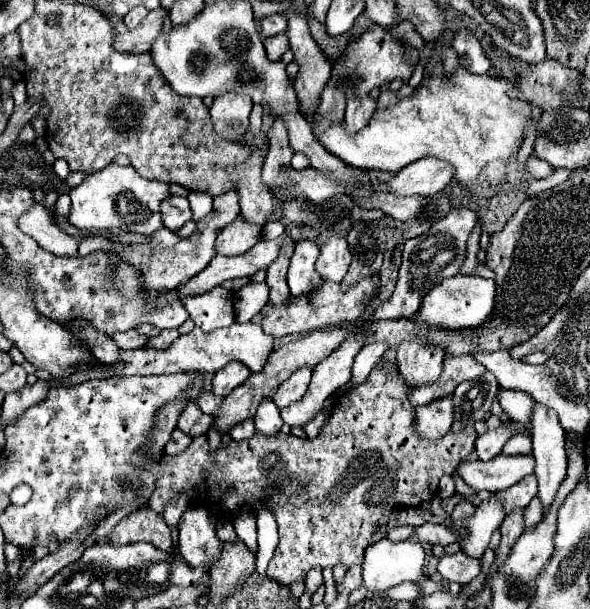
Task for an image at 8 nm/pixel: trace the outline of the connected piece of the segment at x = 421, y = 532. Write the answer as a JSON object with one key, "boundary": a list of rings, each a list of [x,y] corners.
{"boundary":[[[423,524],[415,528],[415,534],[421,542],[429,542],[431,545],[445,547],[457,542],[457,534],[447,524]]]}

